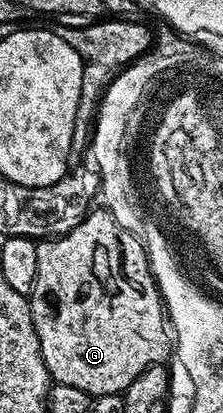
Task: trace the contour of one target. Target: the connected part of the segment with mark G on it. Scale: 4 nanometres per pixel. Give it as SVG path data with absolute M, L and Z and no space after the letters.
M105 208L91 209L82 222L76 224L76 228L72 228L67 234L60 234L57 237L38 242L36 248L36 284L34 291L28 297L32 320L36 324L36 336L40 340L40 352L44 356L44 364L48 368L50 377L55 383L72 384L72 388L80 388L80 392L88 392L92 396L121 395L122 391L128 388L128 384L132 384L132 380L136 380L136 376L140 376L140 372L144 372L150 366L161 366L171 357L172 334L168 329L168 315L162 305L162 296L158 292L158 286L150 271L150 262L146 258L147 251L147 247L139 243L132 232L122 228L113 219L110 211Z

